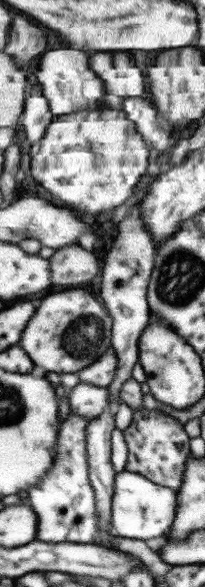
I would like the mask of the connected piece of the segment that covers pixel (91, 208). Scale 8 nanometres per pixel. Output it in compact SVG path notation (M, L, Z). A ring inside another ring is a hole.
M104 107L96 110L85 110L72 114L57 115L50 123L50 126L48 126L48 132L46 132L44 138L39 142L39 144L42 144L40 154L37 153L31 157L32 162L30 162L30 164L32 164L32 176L34 176L42 186L46 186L46 192L44 192L46 198L48 198L48 194L52 192L52 198L62 200L62 202L66 202L66 206L78 208L78 210L82 210L82 212L90 212L90 214L112 212L116 206L122 206L122 204L134 194L138 182L142 180L142 176L144 176L146 170L148 170L148 156L150 156L150 150L148 150L149 144L146 144L146 140L142 140L142 136L143 134L140 134L136 123L132 122L132 119L127 117L127 112L124 110L118 111L118 109L108 109Z

